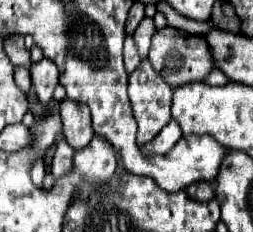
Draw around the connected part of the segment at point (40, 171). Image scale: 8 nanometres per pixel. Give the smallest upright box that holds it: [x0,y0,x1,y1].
[29,158,46,187]

